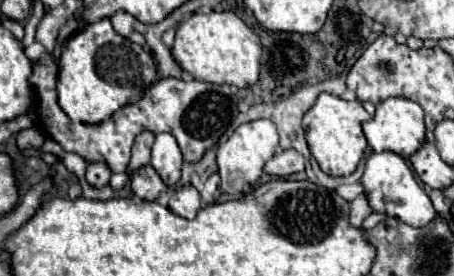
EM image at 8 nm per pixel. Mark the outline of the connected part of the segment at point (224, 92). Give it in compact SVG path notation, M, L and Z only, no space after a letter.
M45 54L39 62L33 64L33 74L29 82L37 86L37 126L43 128L43 132L49 138L55 138L63 150L77 152L87 162L105 160L113 172L125 172L131 158L131 146L135 136L141 130L151 130L155 134L169 132L177 138L177 144L181 146L183 158L187 162L197 162L203 152L217 144L221 134L227 130L231 118L233 118L233 100L235 94L227 84L209 84L209 82L197 82L197 80L179 80L179 78L163 78L155 82L143 98L135 104L127 104L119 108L113 116L99 124L83 124L83 122L71 122L69 116L61 110L57 104L57 92L55 92L55 80L57 80L57 64L53 62L51 54Z

